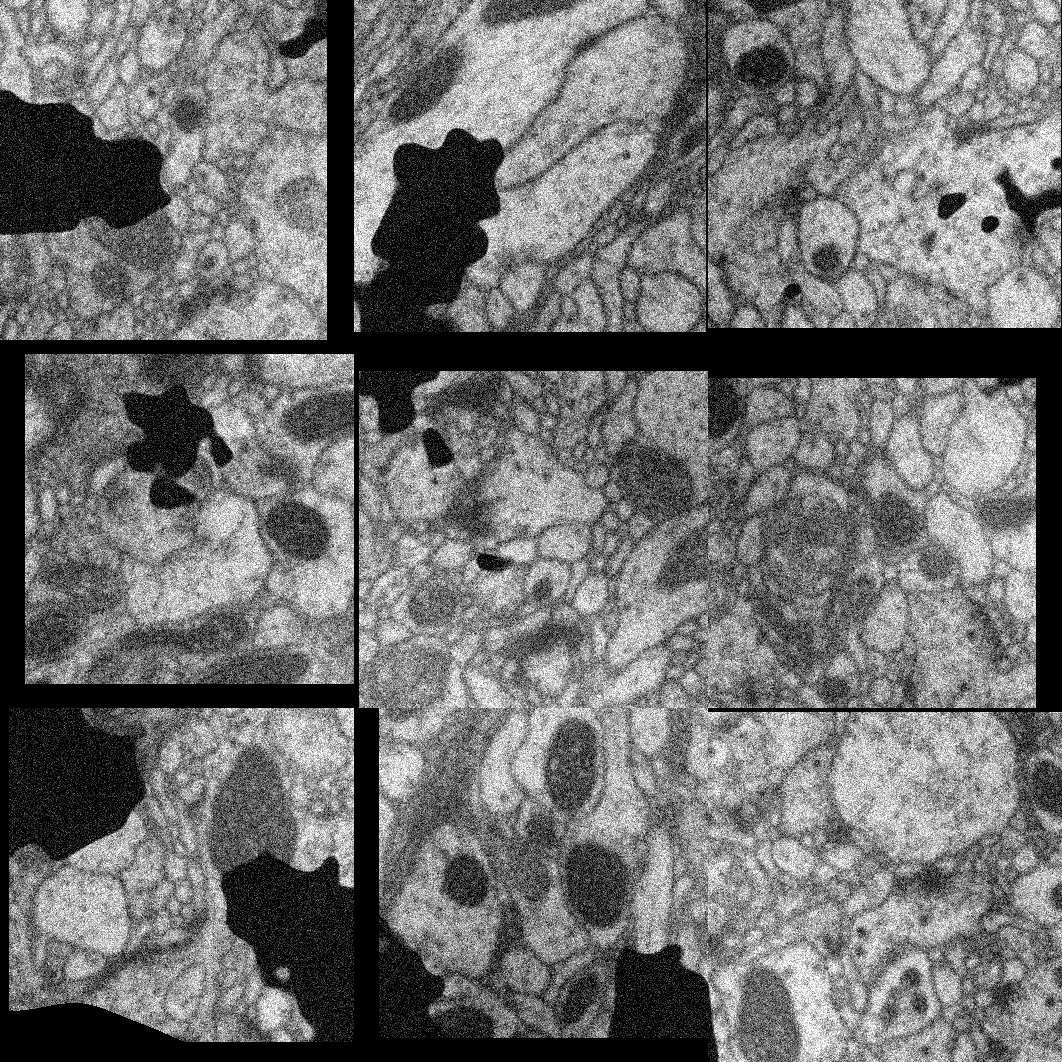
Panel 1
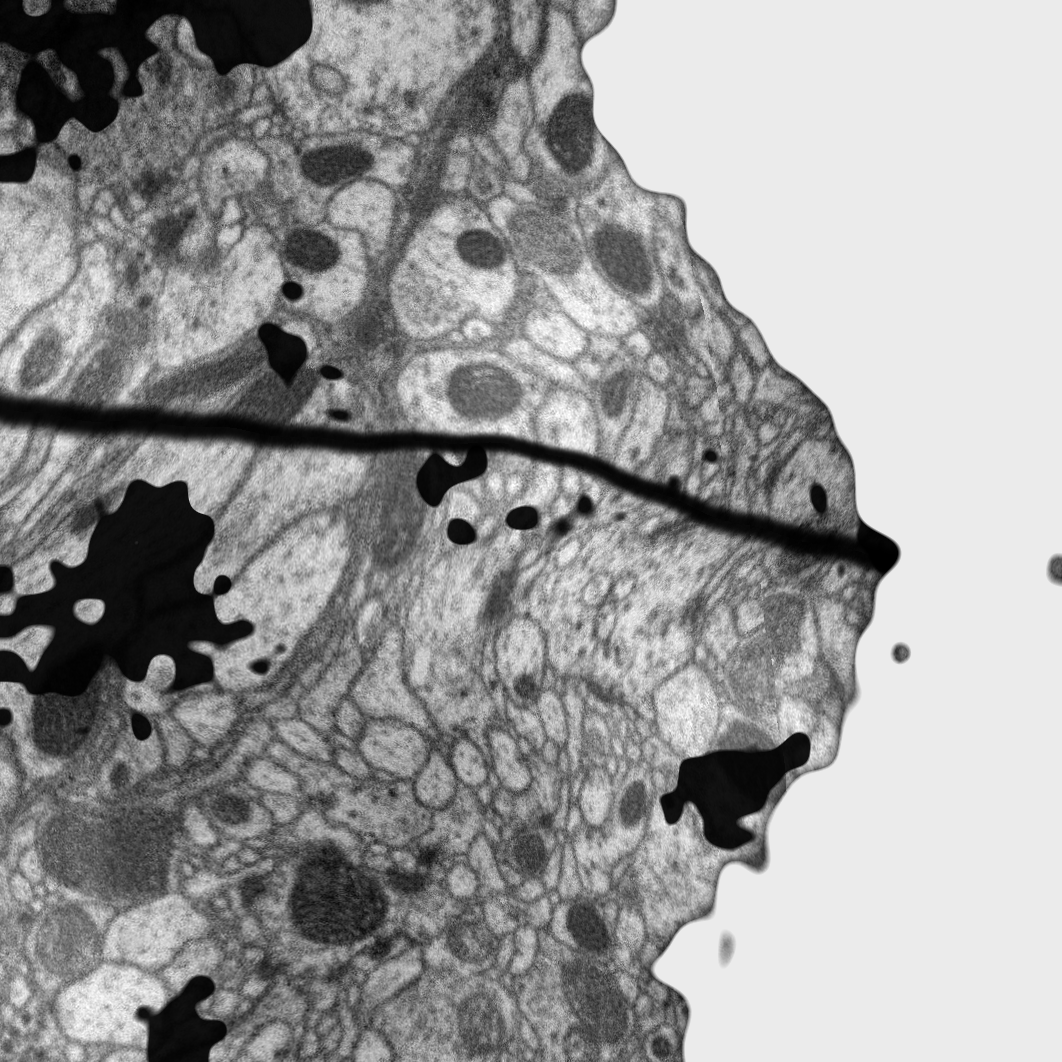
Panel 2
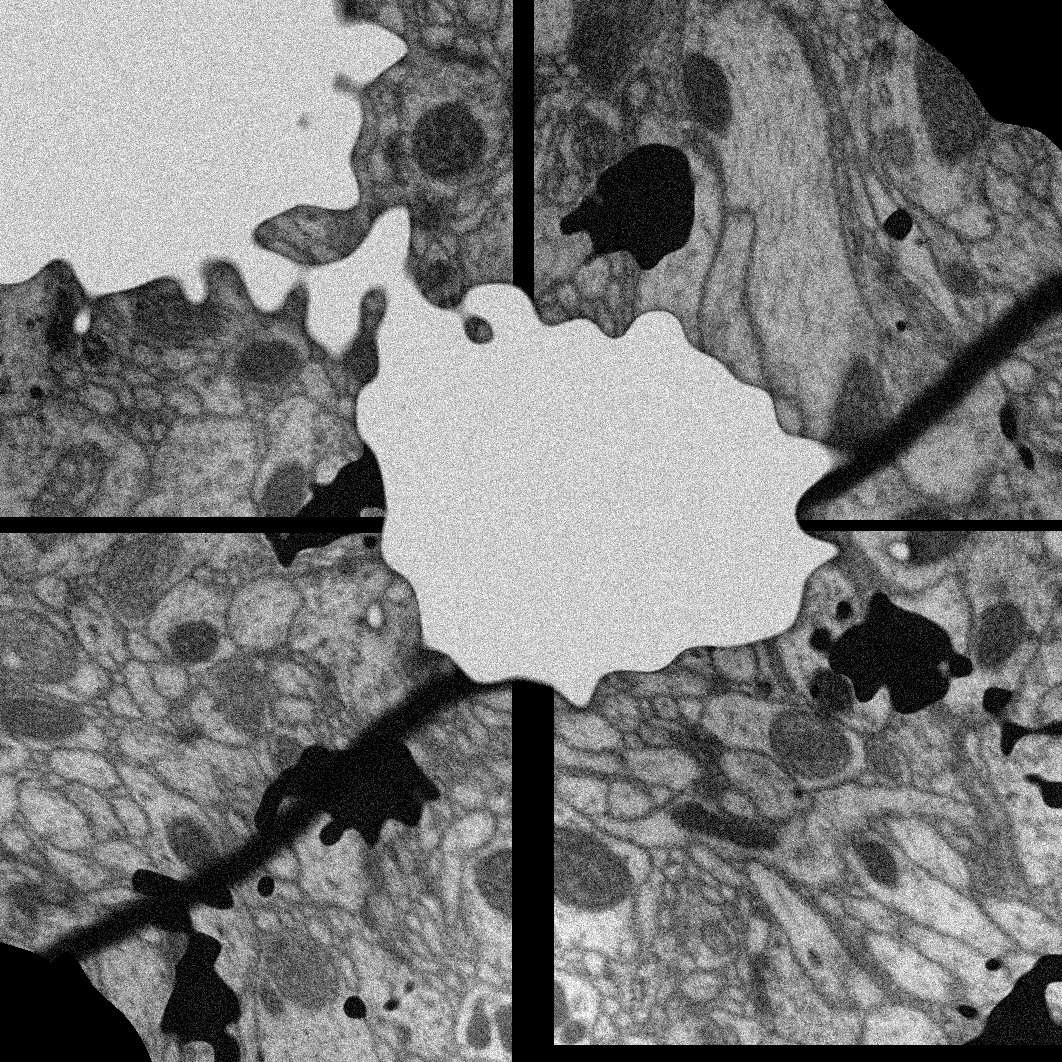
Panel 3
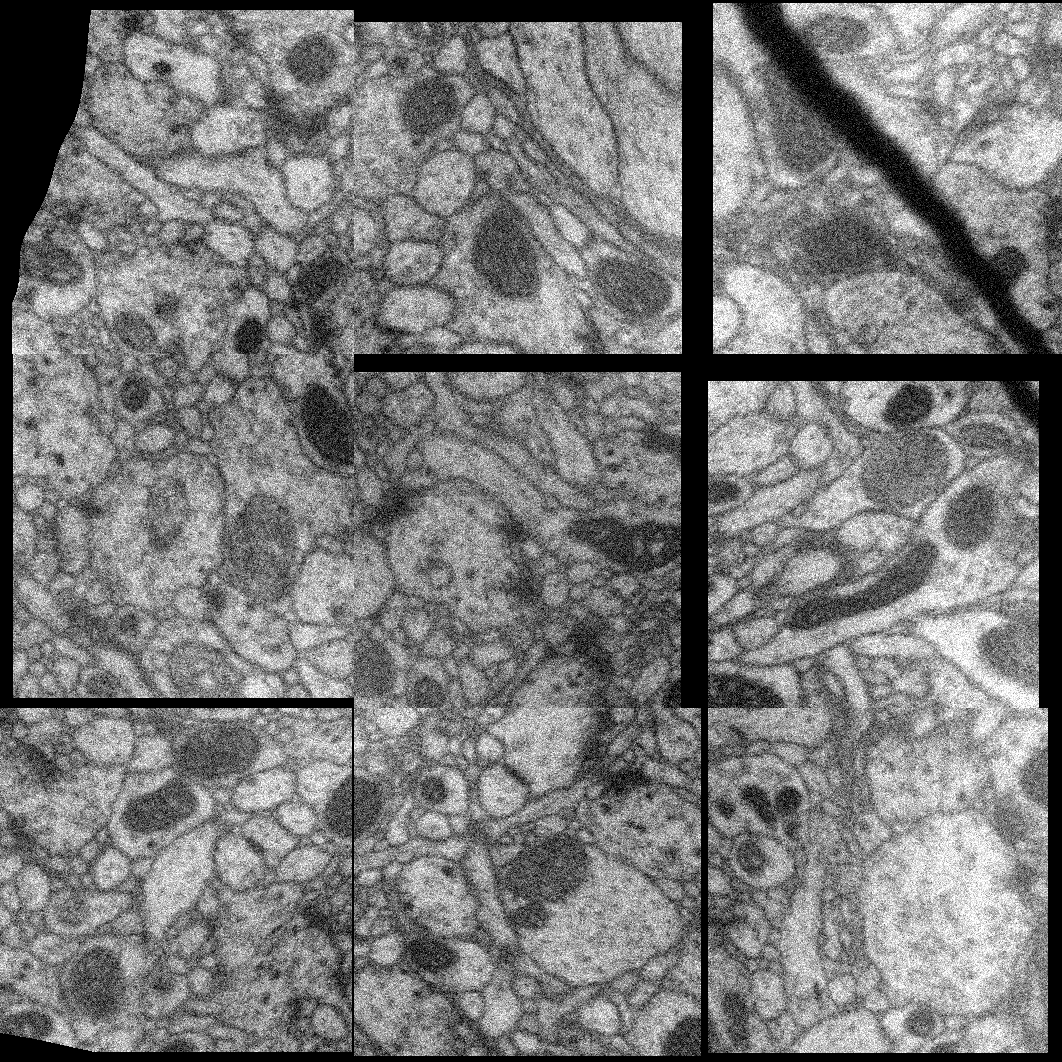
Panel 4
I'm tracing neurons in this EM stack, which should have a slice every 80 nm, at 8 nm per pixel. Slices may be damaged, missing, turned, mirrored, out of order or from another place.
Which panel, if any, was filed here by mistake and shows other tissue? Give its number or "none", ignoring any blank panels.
none

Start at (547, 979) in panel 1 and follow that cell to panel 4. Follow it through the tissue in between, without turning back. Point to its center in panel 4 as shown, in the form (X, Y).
(812, 447)

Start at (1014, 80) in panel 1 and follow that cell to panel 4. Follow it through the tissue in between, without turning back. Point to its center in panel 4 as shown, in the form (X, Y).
(598, 599)

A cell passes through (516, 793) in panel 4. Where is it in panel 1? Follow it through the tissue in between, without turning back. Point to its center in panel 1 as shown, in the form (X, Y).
(567, 543)

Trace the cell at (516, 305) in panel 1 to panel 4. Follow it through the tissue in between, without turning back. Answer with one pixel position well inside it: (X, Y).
(499, 58)

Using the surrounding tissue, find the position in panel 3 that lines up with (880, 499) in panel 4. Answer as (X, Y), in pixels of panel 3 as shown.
(781, 751)

